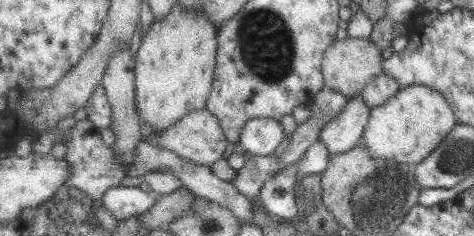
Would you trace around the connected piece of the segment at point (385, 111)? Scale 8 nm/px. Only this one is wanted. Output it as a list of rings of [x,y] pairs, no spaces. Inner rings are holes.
[[[419,84],[400,88],[383,105],[370,108],[370,112],[360,145],[368,149],[373,159],[386,163],[421,163],[457,125],[454,111],[443,94]]]

